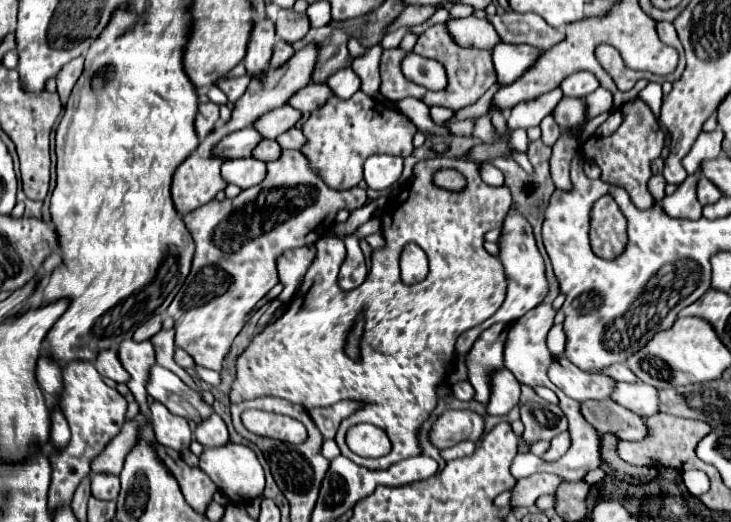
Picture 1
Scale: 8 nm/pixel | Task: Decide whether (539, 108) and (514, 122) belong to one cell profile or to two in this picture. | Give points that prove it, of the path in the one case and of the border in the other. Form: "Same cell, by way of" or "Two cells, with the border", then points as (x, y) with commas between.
Same cell, by way of (525, 116)

